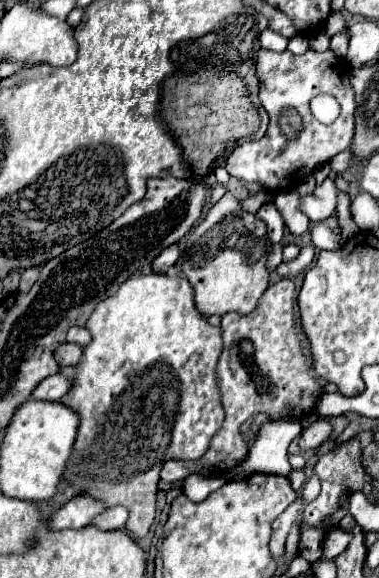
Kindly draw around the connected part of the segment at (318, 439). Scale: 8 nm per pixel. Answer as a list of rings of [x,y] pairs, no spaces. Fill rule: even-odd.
[[[317,419],[313,425],[309,425],[309,427],[305,427],[301,431],[301,435],[299,435],[299,447],[303,451],[317,449],[317,447],[321,447],[321,443],[325,443],[329,439],[329,435],[331,435],[331,425],[327,421]]]

